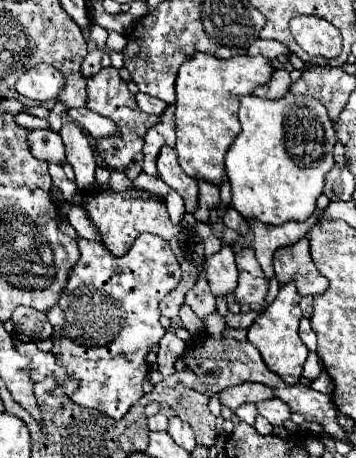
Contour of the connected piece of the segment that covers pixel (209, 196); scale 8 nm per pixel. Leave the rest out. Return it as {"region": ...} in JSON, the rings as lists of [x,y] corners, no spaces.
{"region":[[[198,181],[198,187],[200,187],[200,199],[198,199],[200,207],[194,213],[194,217],[198,221],[206,223],[208,215],[210,215],[210,209],[220,203],[220,189],[214,183],[208,183],[208,181]]]}

